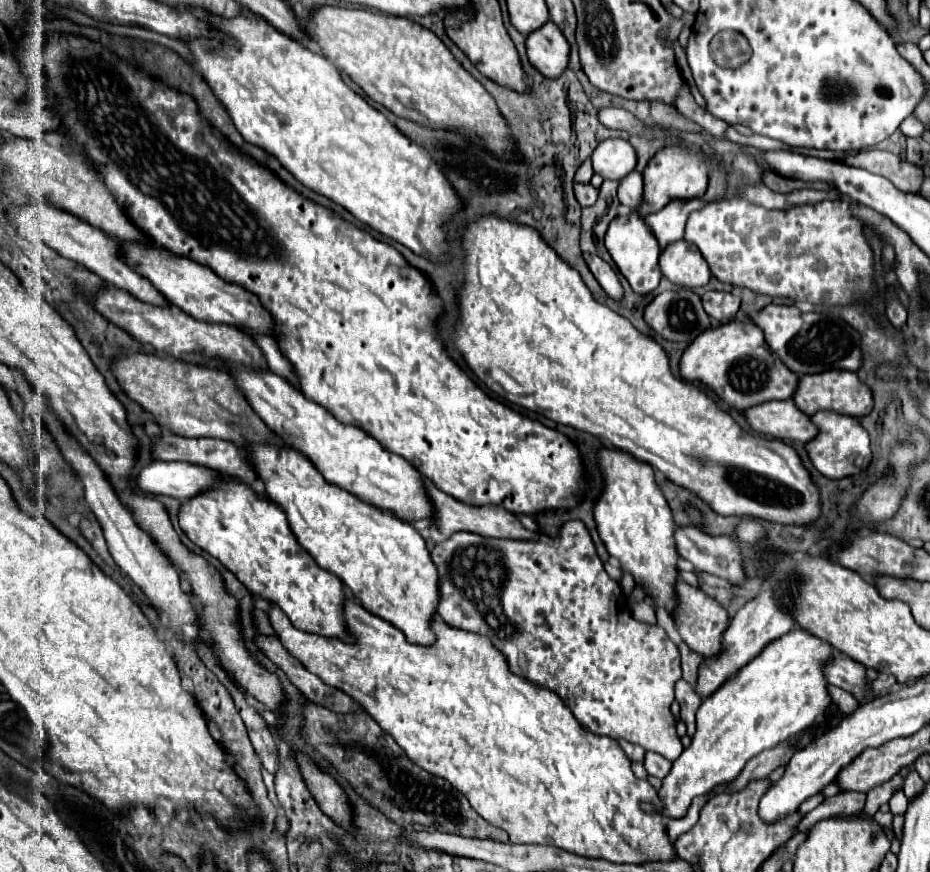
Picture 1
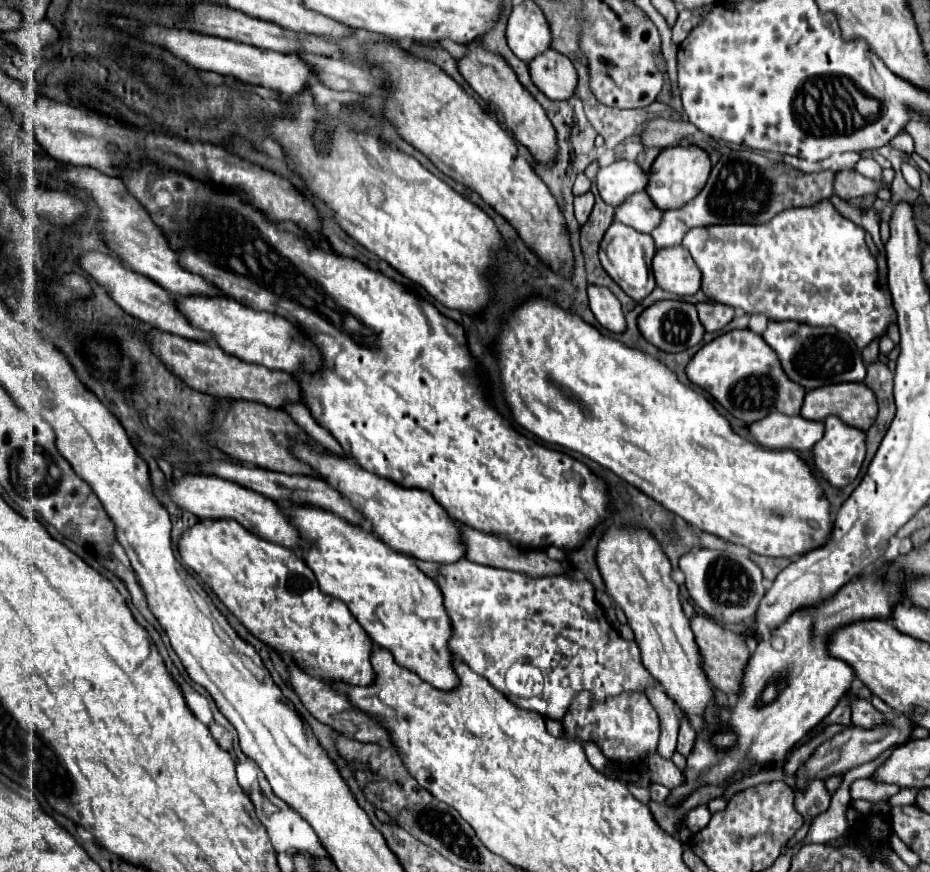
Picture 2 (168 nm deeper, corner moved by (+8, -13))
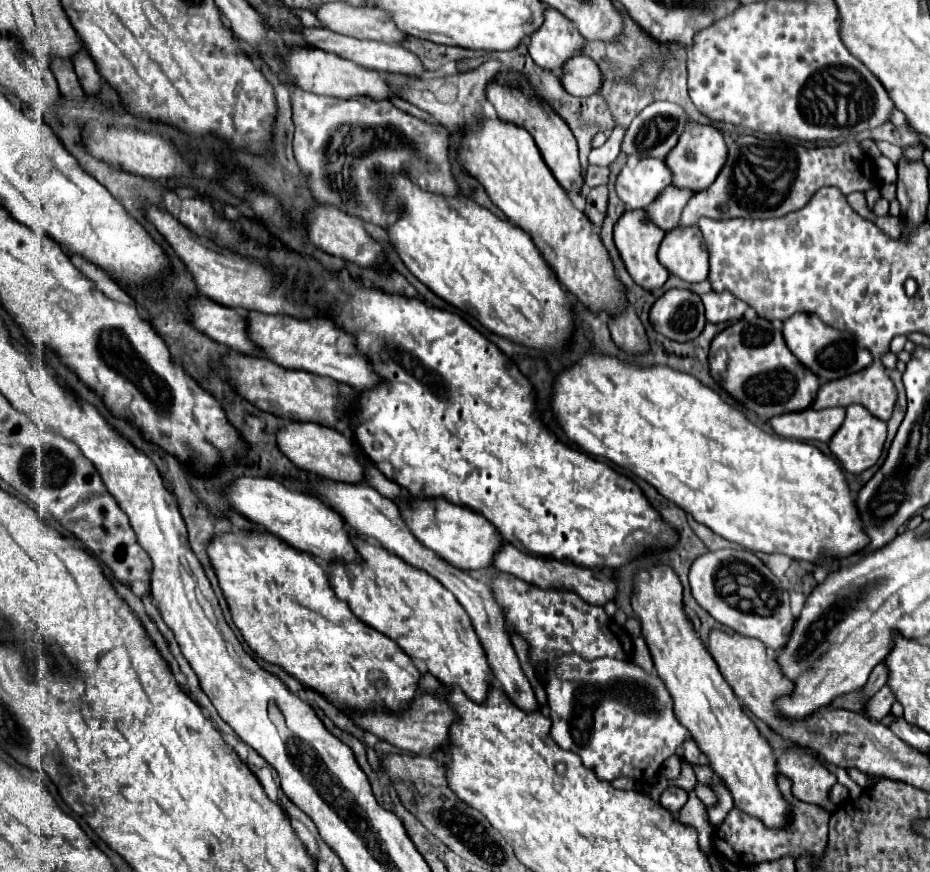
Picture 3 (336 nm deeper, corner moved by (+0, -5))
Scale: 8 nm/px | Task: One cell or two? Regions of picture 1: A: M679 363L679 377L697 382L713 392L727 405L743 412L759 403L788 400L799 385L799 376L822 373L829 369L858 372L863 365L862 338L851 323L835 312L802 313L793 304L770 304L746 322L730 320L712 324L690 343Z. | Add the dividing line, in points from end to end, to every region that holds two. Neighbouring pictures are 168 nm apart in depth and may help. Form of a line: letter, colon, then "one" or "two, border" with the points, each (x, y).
A: two, border (752, 319), (763, 333), (771, 350), (798, 376)

